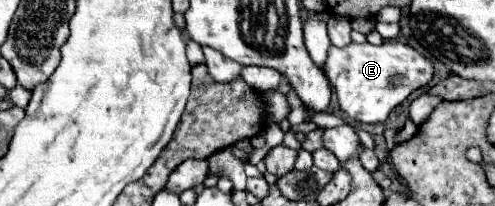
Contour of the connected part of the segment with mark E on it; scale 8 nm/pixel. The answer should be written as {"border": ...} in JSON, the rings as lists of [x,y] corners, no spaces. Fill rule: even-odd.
{"border":[[[384,41],[382,45],[350,43],[342,49],[334,45],[328,49],[324,75],[332,83],[340,109],[348,113],[348,117],[362,123],[384,123],[394,107],[432,81],[434,67],[430,59],[400,41]]]}

